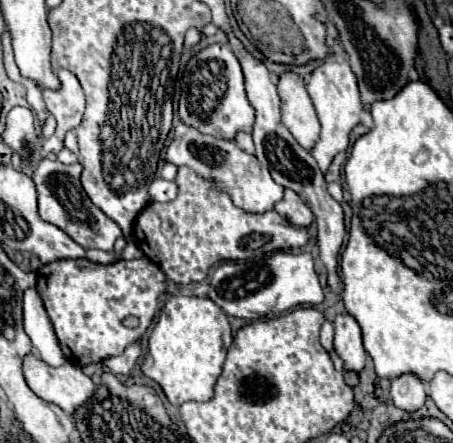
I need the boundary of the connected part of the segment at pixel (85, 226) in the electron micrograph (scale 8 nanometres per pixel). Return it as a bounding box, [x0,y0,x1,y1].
[32,158,122,252]

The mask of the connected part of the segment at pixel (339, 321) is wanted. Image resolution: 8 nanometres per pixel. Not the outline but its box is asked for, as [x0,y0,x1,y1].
[334,314,366,372]

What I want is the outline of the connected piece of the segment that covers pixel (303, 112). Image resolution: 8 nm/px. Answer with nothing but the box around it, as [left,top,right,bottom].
[278,72,320,150]

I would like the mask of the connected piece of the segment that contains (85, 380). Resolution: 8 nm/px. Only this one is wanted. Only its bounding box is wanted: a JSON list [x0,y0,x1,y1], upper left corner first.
[22,352,94,414]

